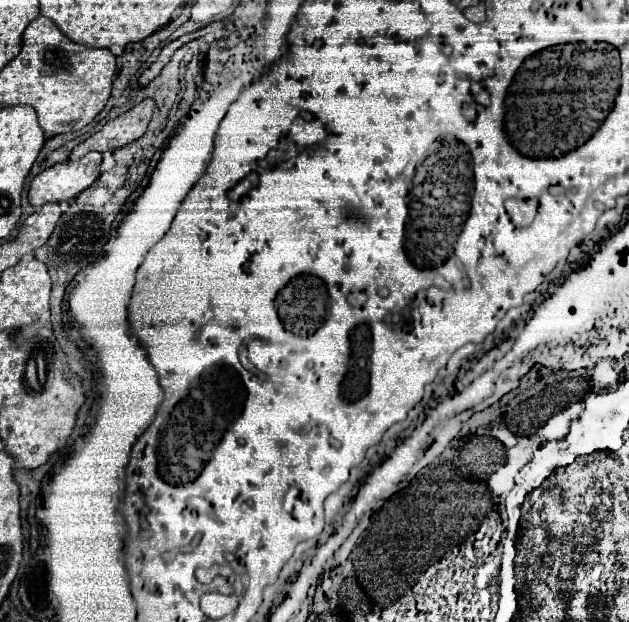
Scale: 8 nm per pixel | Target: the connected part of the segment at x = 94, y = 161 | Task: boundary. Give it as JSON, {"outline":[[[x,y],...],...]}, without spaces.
{"outline":[[[93,151],[81,161],[55,163],[53,167],[41,171],[37,177],[33,177],[29,187],[31,205],[43,205],[47,201],[59,203],[77,197],[99,177],[101,159],[103,155],[99,151]]]}

